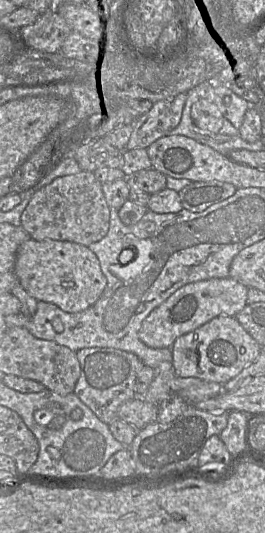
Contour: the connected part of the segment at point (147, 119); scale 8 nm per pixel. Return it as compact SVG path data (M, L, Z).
M187 93L172 99L158 101L150 111L138 117L125 150L147 149L156 140L167 136L180 122Z

